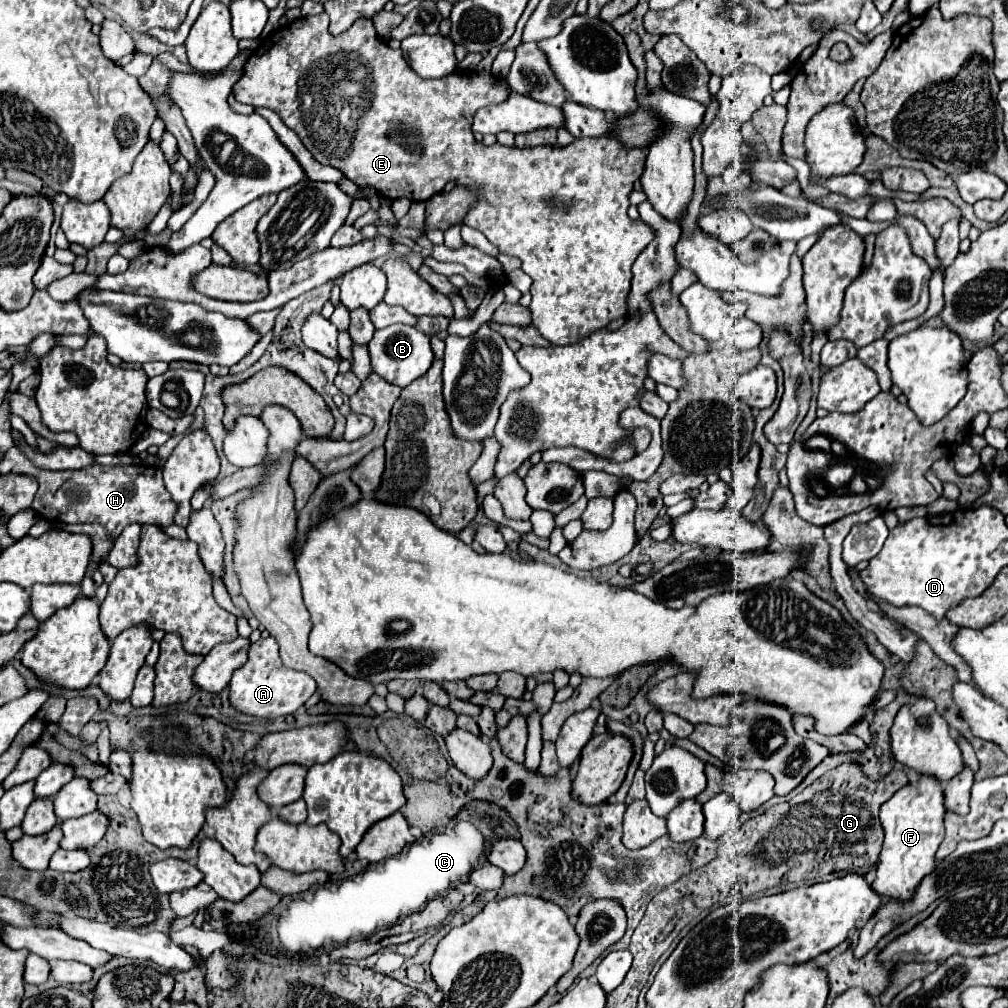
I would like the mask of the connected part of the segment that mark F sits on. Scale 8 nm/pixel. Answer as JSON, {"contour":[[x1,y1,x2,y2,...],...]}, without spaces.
{"contour":[[927,775,919,777,917,787,907,785,905,789,899,789,887,803,883,803,881,823,885,829,885,843,879,853,877,877,871,883,877,895,891,897,899,903,913,899,921,879,935,869,935,853,945,837,943,817,943,785]]}

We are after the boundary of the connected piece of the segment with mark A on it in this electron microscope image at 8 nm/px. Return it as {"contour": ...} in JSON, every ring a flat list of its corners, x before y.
{"contour":[[261,637,249,647,247,663,233,673,233,679,227,689,229,703,235,711,259,719,277,719,281,715,291,715,301,705,305,705,305,701,315,693,317,683,309,675,285,667,279,657,277,641,273,637]]}

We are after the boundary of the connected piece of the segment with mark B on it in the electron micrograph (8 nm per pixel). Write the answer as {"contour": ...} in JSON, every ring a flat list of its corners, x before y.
{"contour":[[389,325,381,331,375,331,369,343,369,353,371,353,373,371,397,387,407,387,409,383,425,375,435,359,431,351,429,335,417,331,415,327,407,327,407,325]]}

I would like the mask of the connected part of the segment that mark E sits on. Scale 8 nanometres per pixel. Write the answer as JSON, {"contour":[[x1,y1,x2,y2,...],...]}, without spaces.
{"contour":[[325,13,315,15,315,17,299,17,293,23,289,23,287,27,277,29,273,35,269,35,249,57,249,61,245,63,243,75,241,79,233,85,233,95,239,103,251,105,251,107,269,107,273,109,283,123,293,129,303,145,311,151,311,155,325,165,335,165,335,169,341,169,343,175,351,181,355,181,357,185,367,185,377,189,377,193,385,199,399,199,399,197,407,197,411,201,427,201,429,197,437,195,443,191,443,187,447,185,447,181,453,181,455,185,461,185,469,191,477,191,477,201,475,205,465,213,463,223,481,231,501,253,513,255,517,259,521,259,521,269,533,279,529,293,533,295,533,301,529,305,531,315,533,315,533,325,539,329,539,333,555,343,555,345,569,345,575,343,579,339,583,339,585,335,593,333,595,329,607,327,613,319,617,317,625,317,627,315,627,295,631,289,631,265,635,263,635,259,639,257,639,253,649,245,649,241,653,239,653,231,651,227,647,227,641,219,633,221,627,215,629,209,629,193,633,191,633,183,641,177,643,167,645,167,645,153,641,149,627,149,625,145,621,145,617,139,575,139,573,143,569,143,567,147,533,147,533,149,517,149,517,147,503,147,503,145,493,145,493,147,485,147,483,143,477,143,473,139,473,131,471,131,471,123,477,109,487,107,487,105,497,105,503,103,509,95,511,89,507,85,505,79,497,79,493,75,483,75,483,73,475,73,475,71,461,71,459,75,447,75,441,79,423,79,417,77,417,73,413,73,413,69,409,69,409,63,405,61,403,53,399,49,391,49,389,45,383,45,381,39,375,33,373,21,371,19,357,19,351,29,347,29,341,35,331,35,327,31,329,25,329,17]]}

